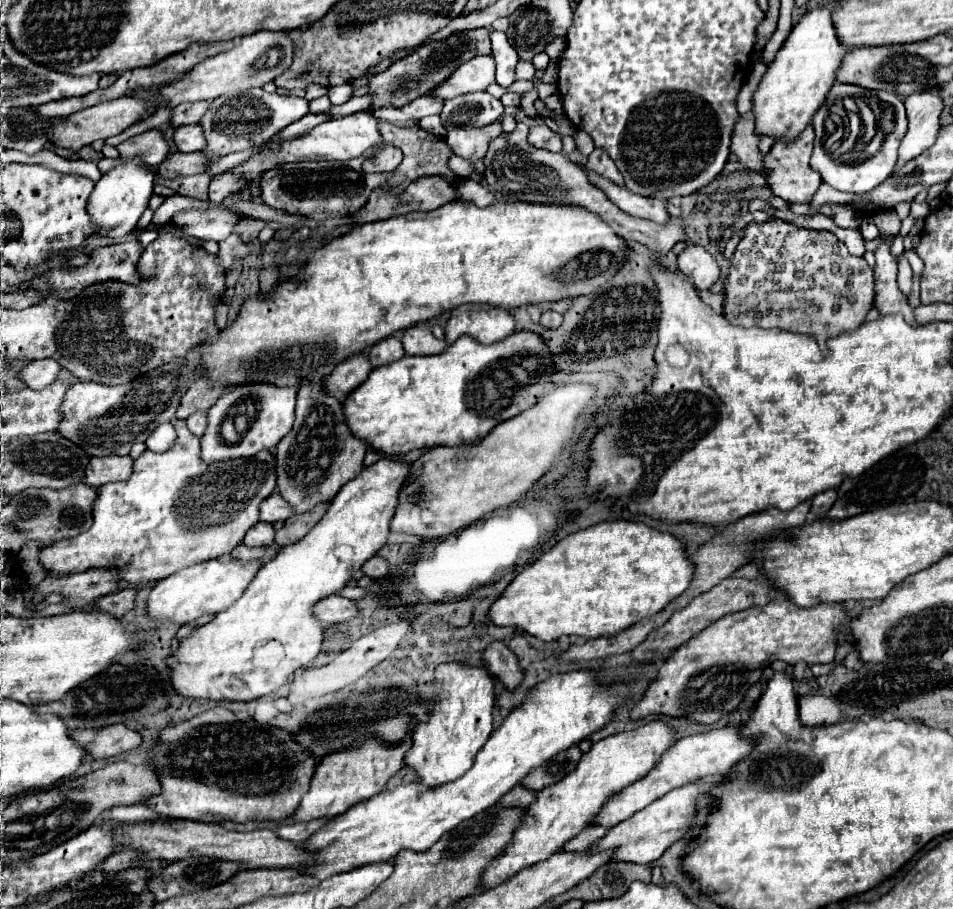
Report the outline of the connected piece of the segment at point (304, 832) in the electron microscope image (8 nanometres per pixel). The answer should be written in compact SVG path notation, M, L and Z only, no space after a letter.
M320 818L320 820L312 820L312 822L296 822L296 824L284 824L276 830L276 834L282 840L290 840L292 844L302 844L312 832L316 832L318 828L322 828L328 822L328 818Z

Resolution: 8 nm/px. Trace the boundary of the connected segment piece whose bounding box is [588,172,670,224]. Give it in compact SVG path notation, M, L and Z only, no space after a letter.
M588 172L588 178L626 214L636 216L636 218L646 218L652 220L656 224L668 224L670 222L670 214L666 210L666 202L664 200L656 200L656 198L644 198L640 194L628 192L626 186L616 186L612 182L604 182L604 178L596 176L596 172Z

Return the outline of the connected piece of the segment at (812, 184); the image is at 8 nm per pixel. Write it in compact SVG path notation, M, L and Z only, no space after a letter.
M808 124L804 132L792 140L792 142L774 142L770 152L764 156L764 174L768 188L774 196L786 200L786 202L810 202L816 194L818 186L822 184L822 178L818 172L810 168L810 156L812 156L812 144L814 144L814 128Z

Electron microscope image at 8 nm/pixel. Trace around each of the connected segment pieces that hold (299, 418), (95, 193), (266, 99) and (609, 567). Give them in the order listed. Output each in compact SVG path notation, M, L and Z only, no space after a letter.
M302 386L296 402L296 422L290 434L286 434L276 446L276 492L290 504L294 514L304 514L322 502L332 502L338 490L362 472L362 460L366 454L366 442L352 436L344 422L342 404L328 396L322 386Z
M120 160L120 166L106 172L96 182L86 208L92 218L92 228L96 228L96 234L110 238L124 238L126 234L130 234L136 228L136 222L142 216L142 212L148 208L154 178L156 174L138 160Z
M252 88L234 96L218 96L210 102L208 112L200 120L206 138L204 152L210 156L226 156L252 146L262 146L270 142L282 128L300 120L304 114L308 114L306 98L268 94L262 88Z
M600 522L586 530L568 534L546 554L526 566L490 606L488 618L494 626L512 626L546 642L558 640L560 636L612 636L636 620L660 612L668 602L688 588L690 578L692 564L688 562L680 540L676 540L672 534L658 532L642 522Z

